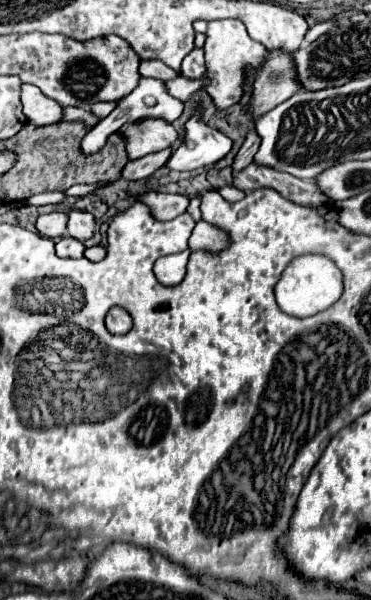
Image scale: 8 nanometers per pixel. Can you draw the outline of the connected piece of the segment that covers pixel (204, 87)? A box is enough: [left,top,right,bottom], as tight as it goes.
[166,20,266,110]

